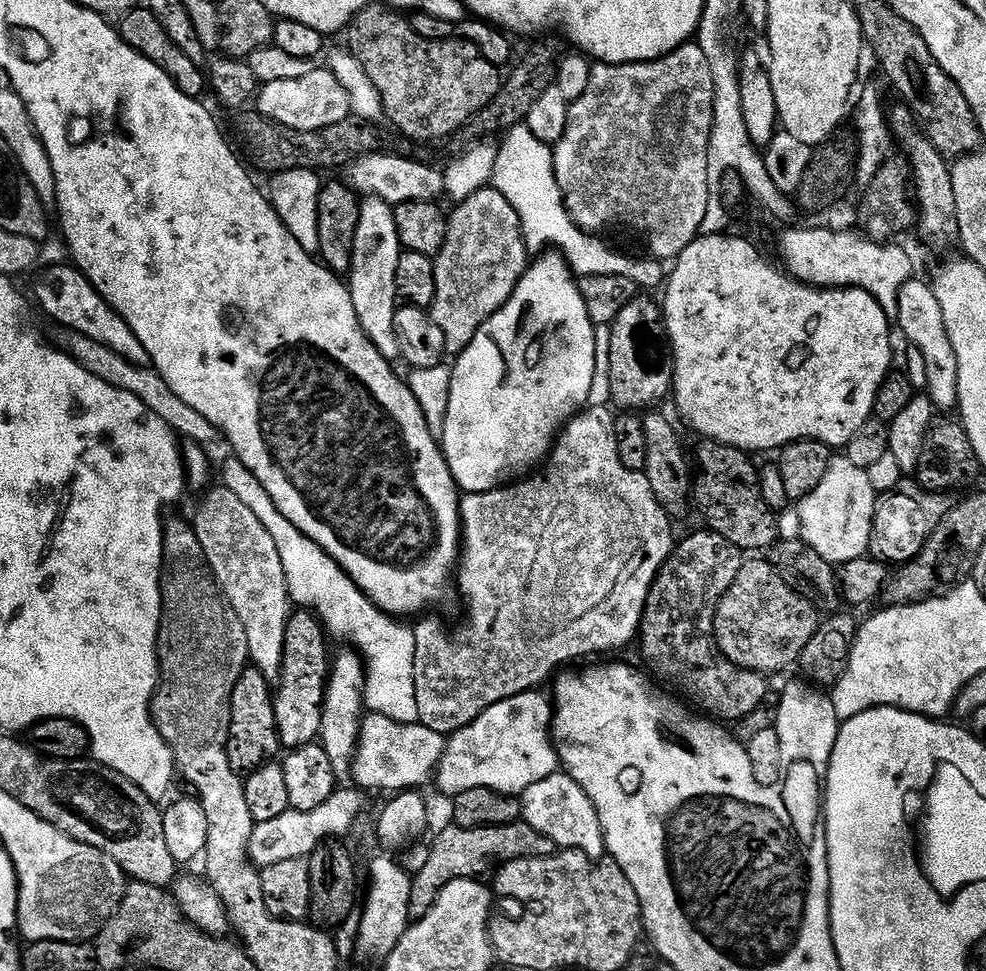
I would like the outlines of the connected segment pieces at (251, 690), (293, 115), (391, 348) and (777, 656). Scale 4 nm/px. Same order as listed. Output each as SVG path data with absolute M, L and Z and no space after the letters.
M255 666L244 669L234 686L231 696L231 725L228 728L227 761L239 776L246 776L253 770L271 761L280 750L276 728L275 701L270 681Z
M320 66L304 78L288 78L286 81L270 81L259 89L254 100L255 111L282 126L290 126L299 132L322 130L349 119L351 103L346 90L339 84L335 74Z
M368 196L361 201L358 226L354 234L352 268L346 276L356 317L374 346L389 362L395 361L400 355L398 338L394 334L394 314L398 307L395 275L398 274L402 249L394 212L395 209L380 198Z
M745 559L734 584L725 592L723 601L716 607L718 615L718 632L724 637L719 637L720 652L728 657L740 668L751 672L769 674L768 672L780 672L799 661L802 650L810 638L818 630L822 619L821 613L802 594L798 594L791 588L788 581L767 559L750 560Z

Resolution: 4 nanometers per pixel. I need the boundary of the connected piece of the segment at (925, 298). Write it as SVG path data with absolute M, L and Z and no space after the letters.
M911 278L901 286L897 298L897 314L895 319L900 322L900 328L909 345L921 351L926 362L927 395L937 409L957 407L958 394L958 362L952 349L950 338L947 337L946 326L943 325L942 309L935 297L931 283L923 284L918 278Z

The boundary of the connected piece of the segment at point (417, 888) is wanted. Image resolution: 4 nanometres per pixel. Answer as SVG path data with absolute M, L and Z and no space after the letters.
M523 820L506 823L502 826L464 828L449 824L430 844L430 857L425 866L413 875L410 890L410 910L408 917L418 921L433 908L438 894L450 881L477 879L483 877L492 866L508 863L520 857L554 856L558 847L552 838L546 838L538 830Z

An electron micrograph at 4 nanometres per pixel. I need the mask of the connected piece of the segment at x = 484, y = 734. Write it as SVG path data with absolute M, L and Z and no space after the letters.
M533 690L503 699L462 730L451 733L434 778L439 790L448 798L476 788L520 796L534 783L555 775L560 763L550 731L554 704L543 692Z

